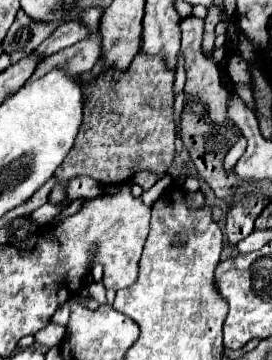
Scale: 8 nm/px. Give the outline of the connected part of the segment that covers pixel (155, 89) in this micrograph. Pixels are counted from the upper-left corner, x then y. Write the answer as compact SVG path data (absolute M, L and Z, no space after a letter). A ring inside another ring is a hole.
M136 54L126 72L102 70L98 78L84 88L84 122L76 136L72 152L57 168L54 176L66 182L76 176L92 176L102 186L130 182L140 170L154 174L168 172L174 160L176 126L172 118L174 106L174 72L164 68L158 56Z

